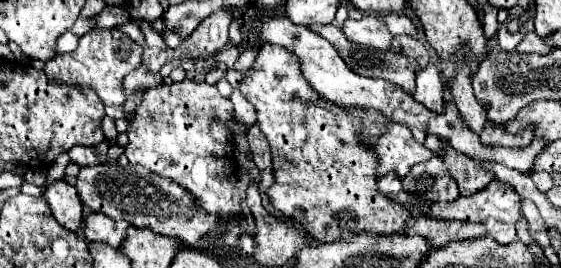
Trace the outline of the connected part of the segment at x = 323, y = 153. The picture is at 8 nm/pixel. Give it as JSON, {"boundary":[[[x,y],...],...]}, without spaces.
{"boundary":[[[268,43],[258,49],[254,65],[240,83],[240,91],[256,107],[256,123],[272,149],[274,185],[268,189],[268,197],[280,213],[300,223],[312,237],[322,243],[348,241],[354,237],[354,233],[370,233],[372,237],[380,237],[400,233],[400,229],[404,229],[408,213],[404,213],[402,205],[392,203],[388,197],[378,193],[374,173],[376,155],[370,153],[370,149],[364,149],[360,143],[360,139],[378,137],[384,131],[388,125],[384,117],[376,117],[376,113],[356,113],[352,109],[342,109],[340,115],[334,115],[320,107],[320,95],[314,89],[308,89],[308,83],[300,77],[300,65],[296,65],[296,57]]]}

